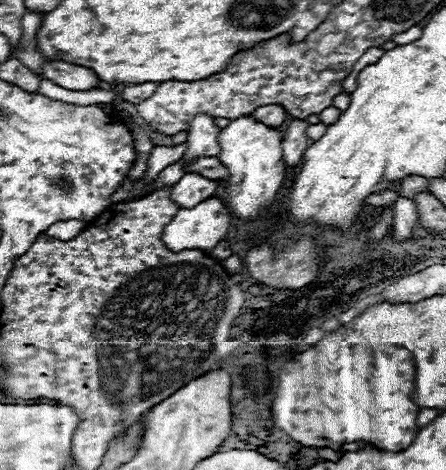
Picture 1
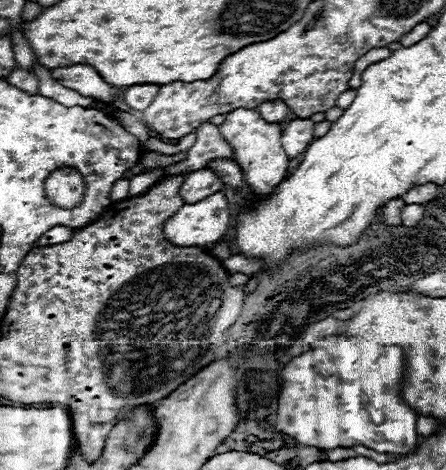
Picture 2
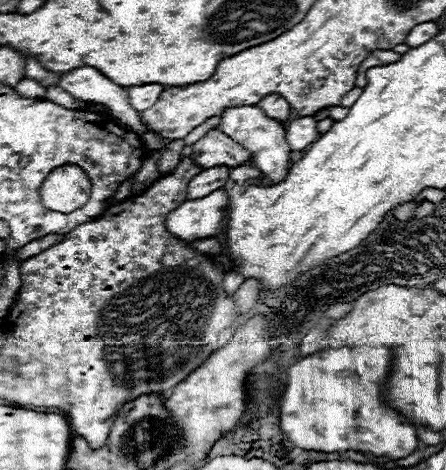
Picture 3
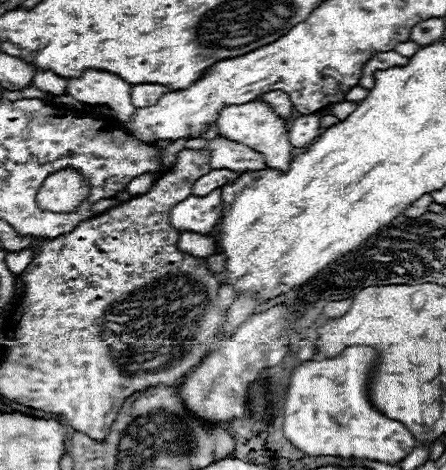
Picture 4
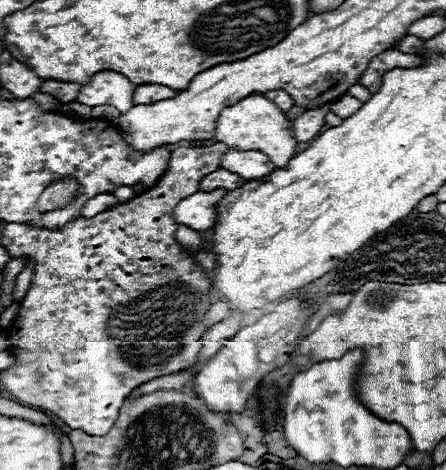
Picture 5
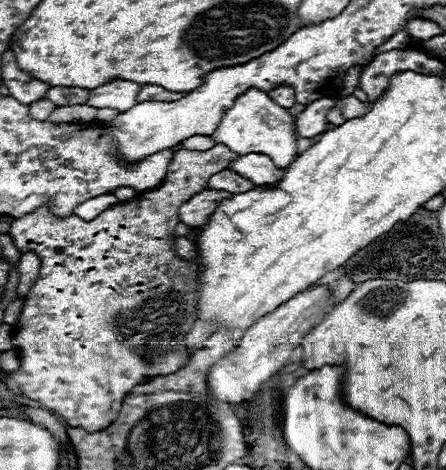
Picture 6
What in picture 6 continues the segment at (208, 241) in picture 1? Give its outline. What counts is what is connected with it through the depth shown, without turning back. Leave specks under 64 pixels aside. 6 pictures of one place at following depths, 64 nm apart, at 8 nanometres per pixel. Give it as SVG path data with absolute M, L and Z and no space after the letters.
M204 190L180 206L178 218L190 228L198 228L216 210L222 198L232 198L232 194L226 190Z

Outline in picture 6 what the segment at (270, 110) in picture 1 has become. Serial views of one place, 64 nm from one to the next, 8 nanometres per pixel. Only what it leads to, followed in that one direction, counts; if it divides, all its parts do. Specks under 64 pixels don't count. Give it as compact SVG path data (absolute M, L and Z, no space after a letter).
M280 84L272 90L268 90L270 98L274 98L274 102L278 102L282 108L292 108L296 104L296 92L292 86L286 86L286 84Z

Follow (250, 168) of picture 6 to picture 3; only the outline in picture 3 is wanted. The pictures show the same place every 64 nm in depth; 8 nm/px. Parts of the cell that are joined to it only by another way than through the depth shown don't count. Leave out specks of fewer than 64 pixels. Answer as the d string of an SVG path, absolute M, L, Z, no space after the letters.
M212 130L208 136L198 140L194 144L192 156L202 168L214 168L214 166L236 168L242 164L250 164L252 160L248 150L244 150L238 142L234 142L220 130Z

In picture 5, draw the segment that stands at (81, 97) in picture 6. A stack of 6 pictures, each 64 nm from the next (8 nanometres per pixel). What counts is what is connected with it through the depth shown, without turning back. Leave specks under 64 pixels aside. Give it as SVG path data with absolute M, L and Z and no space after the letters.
M44 80L44 82L42 82L42 92L54 96L54 100L58 100L60 104L68 104L68 102L76 102L76 100L78 100L80 86L78 86L78 84L66 84L66 82L50 82L50 80Z

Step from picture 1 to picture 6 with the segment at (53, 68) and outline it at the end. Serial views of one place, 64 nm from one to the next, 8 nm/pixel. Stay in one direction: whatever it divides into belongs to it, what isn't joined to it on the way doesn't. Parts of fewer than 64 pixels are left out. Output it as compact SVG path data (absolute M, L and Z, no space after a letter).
M114 80L90 92L90 106L92 108L116 108L124 112L136 104L138 90L140 90L140 84L136 82Z

